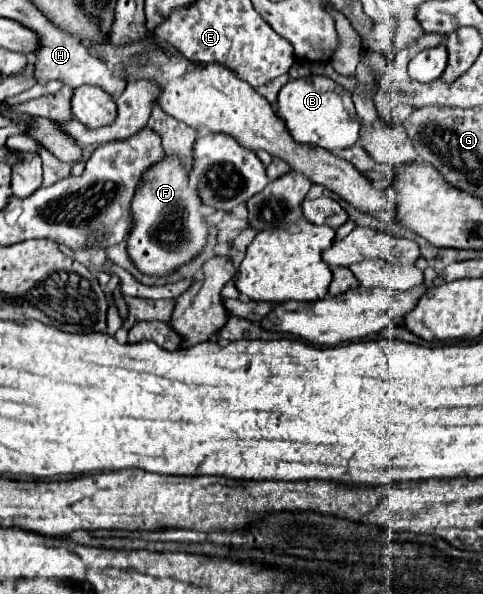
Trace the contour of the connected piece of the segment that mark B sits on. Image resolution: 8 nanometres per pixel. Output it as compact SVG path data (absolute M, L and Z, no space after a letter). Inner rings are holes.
M307 76L289 80L277 98L277 116L285 122L289 134L299 144L321 146L329 152L351 148L359 138L359 116L351 94L327 76Z

